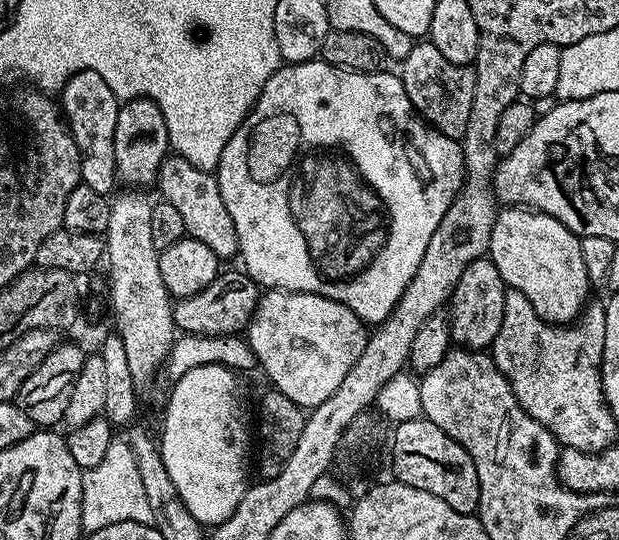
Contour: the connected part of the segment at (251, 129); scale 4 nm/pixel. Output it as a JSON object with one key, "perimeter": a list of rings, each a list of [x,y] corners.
{"perimeter":[[[318,57],[308,59],[306,63],[281,66],[267,81],[267,85],[263,85],[257,104],[250,109],[239,129],[235,129],[231,141],[227,141],[215,174],[223,205],[227,205],[227,213],[231,213],[231,221],[239,237],[239,259],[245,262],[244,270],[256,281],[258,288],[322,295],[347,305],[347,309],[358,315],[362,323],[376,325],[389,316],[399,297],[403,297],[403,289],[411,285],[411,277],[415,277],[415,269],[419,269],[419,261],[423,261],[423,253],[427,253],[427,241],[431,241],[431,233],[435,233],[439,221],[443,221],[443,213],[447,213],[453,198],[461,191],[465,181],[465,158],[458,140],[427,126],[425,120],[413,110],[401,84],[400,74],[393,72],[392,75],[388,69],[345,71]]]}

